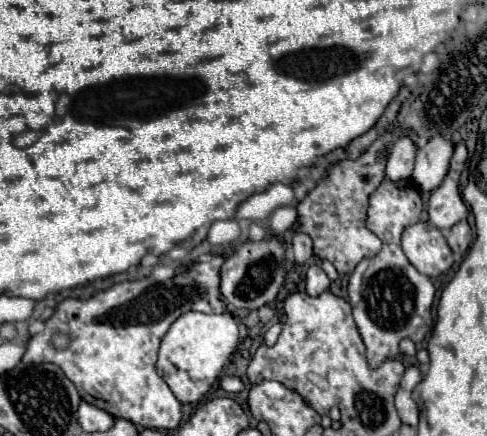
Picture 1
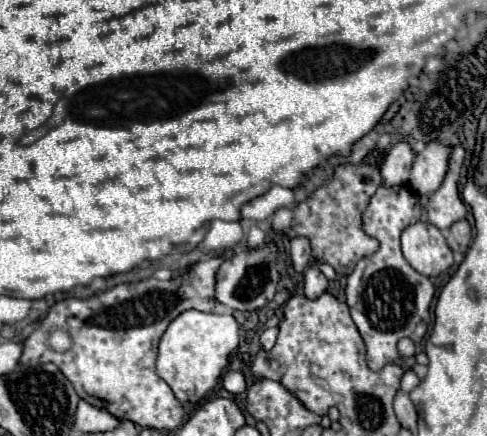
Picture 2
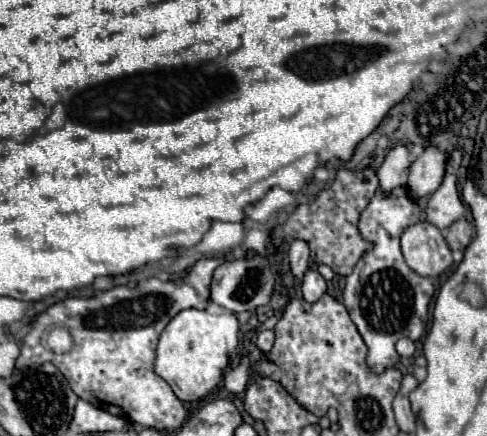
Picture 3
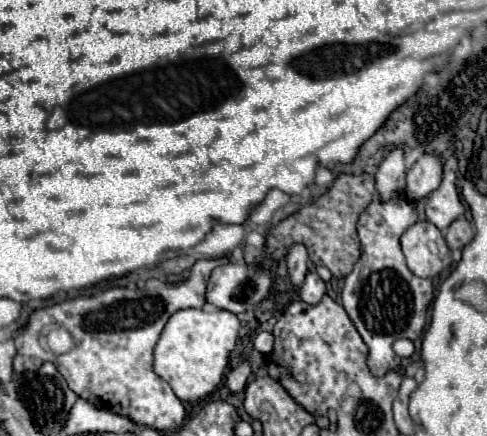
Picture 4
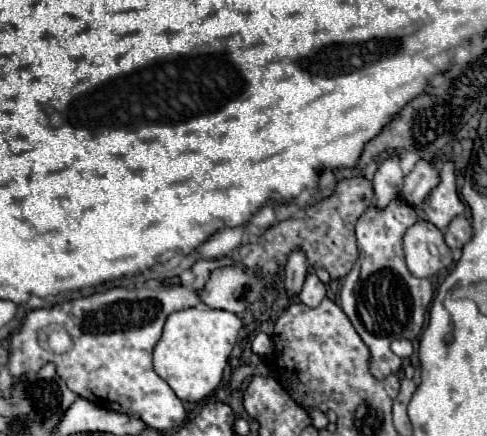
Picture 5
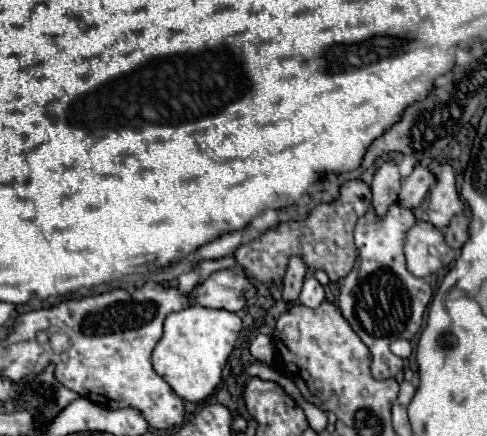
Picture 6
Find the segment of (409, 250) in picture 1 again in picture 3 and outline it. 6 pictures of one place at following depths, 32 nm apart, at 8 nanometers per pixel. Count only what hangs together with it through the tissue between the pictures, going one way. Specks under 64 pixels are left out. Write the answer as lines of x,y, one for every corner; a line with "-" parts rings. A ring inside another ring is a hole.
416,222
402,234
402,254
420,276
438,276
452,266
452,250
430,222

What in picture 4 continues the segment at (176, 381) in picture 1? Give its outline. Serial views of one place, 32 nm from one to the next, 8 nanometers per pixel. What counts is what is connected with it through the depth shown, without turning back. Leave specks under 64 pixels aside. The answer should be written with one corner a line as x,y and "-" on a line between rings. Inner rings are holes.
180,310
176,312
154,350
154,372
170,384
182,402
196,402
208,396
222,380
228,366
230,350
236,348
240,322
232,312
206,312
206,310

